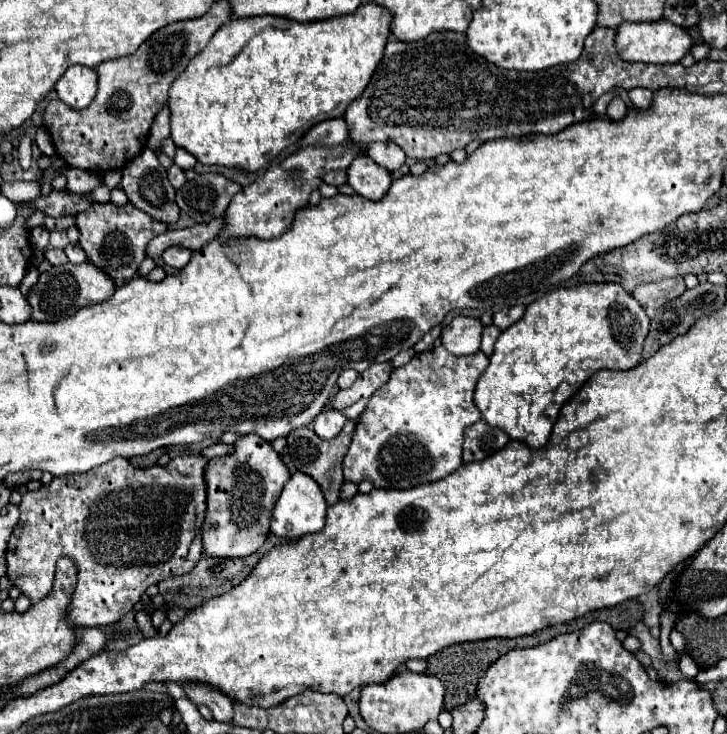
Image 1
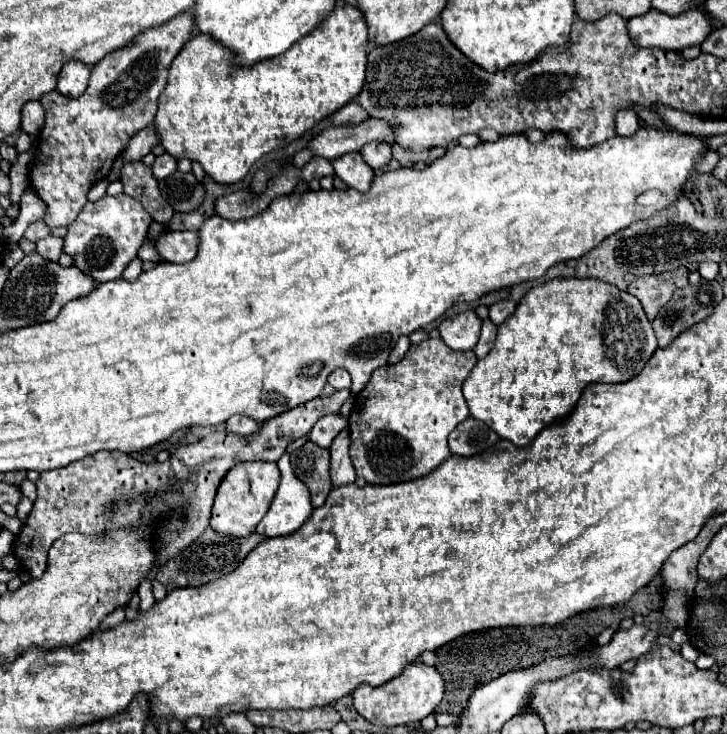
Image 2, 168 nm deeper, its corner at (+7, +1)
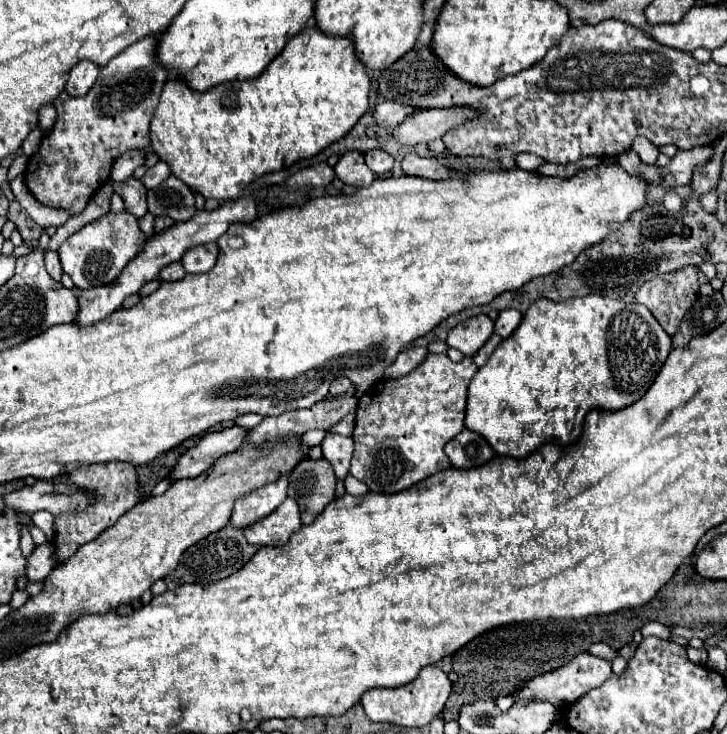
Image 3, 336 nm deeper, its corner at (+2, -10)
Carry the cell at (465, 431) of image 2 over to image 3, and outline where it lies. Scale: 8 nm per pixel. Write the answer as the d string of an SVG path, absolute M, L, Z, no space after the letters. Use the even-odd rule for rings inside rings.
M463 429L455 439L451 439L445 445L445 453L455 469L479 467L495 455L483 437L469 429Z

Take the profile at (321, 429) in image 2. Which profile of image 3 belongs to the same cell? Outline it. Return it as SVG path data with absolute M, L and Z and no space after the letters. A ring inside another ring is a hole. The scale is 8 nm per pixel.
M327 433L327 437L321 443L321 449L323 449L323 457L333 465L335 477L345 479L353 457L353 439L337 433Z

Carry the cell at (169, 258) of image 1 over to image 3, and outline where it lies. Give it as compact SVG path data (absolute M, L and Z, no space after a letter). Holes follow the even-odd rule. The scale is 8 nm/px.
M203 243L187 249L181 263L187 273L207 273L215 265L217 255L219 255L217 243Z

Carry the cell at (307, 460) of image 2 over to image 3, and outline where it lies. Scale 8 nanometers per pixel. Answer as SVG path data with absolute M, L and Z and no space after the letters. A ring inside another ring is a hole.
M325 459L301 461L289 475L289 497L299 503L301 521L305 525L313 523L313 519L325 509L329 501L335 497L335 475L331 463Z

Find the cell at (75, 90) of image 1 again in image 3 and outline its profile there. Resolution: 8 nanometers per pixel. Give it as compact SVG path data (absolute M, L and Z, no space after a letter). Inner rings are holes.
M83 59L83 61L79 61L71 69L65 89L67 89L69 95L81 97L81 95L85 95L93 87L93 83L97 81L97 77L99 77L99 67L95 63L91 63L89 59Z

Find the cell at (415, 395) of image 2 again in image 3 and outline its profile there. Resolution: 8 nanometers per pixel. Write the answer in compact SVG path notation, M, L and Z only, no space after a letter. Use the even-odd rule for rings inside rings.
M429 353L425 363L405 377L381 379L359 397L353 429L355 453L351 475L375 493L399 493L425 477L451 467L443 447L465 429L467 387L477 365L471 357L453 363L447 355Z

